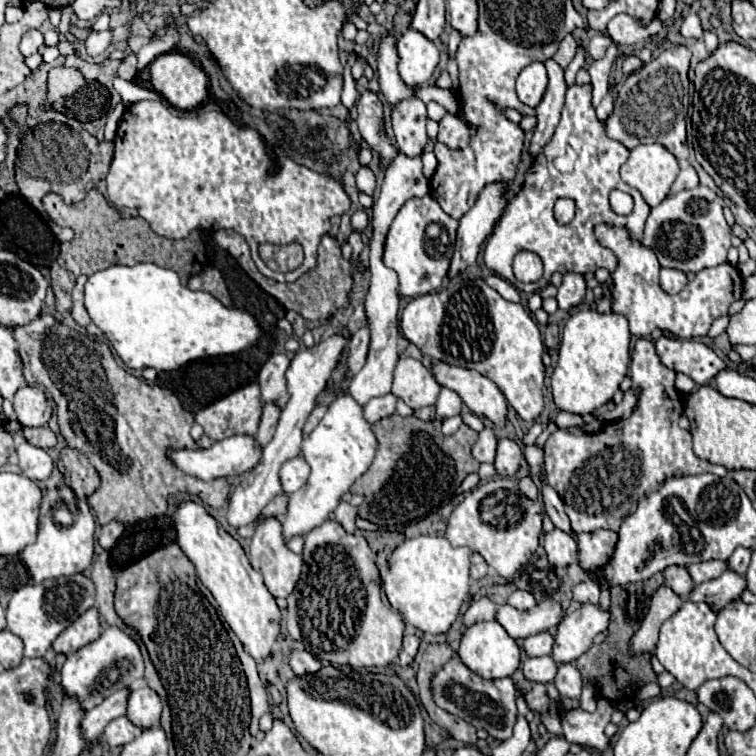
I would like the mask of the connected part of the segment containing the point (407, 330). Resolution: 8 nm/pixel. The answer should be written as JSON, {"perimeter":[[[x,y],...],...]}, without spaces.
{"perimeter":[[[462,278],[440,292],[412,298],[402,312],[400,326],[404,336],[432,360],[466,366],[490,378],[526,422],[540,416],[544,342],[538,324],[522,304],[504,300],[482,278]]]}

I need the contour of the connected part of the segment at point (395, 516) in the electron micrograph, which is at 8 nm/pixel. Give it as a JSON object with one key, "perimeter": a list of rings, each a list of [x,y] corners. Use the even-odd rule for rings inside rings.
{"perimeter":[[[392,414],[392,416],[378,420],[372,426],[372,430],[374,430],[374,436],[378,440],[376,458],[374,458],[372,466],[352,484],[350,492],[364,496],[364,502],[360,504],[360,510],[358,510],[360,518],[366,518],[374,524],[386,526],[390,530],[400,530],[400,528],[424,518],[432,510],[442,508],[442,504],[450,502],[450,498],[456,494],[456,488],[462,484],[462,480],[470,472],[478,472],[478,468],[480,468],[480,462],[472,456],[472,446],[478,440],[478,432],[474,432],[466,424],[462,424],[456,434],[444,436],[440,420],[424,422],[414,414],[406,416],[406,418]]]}

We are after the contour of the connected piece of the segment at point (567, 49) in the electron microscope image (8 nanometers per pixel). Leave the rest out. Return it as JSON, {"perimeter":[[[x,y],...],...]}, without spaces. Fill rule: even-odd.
{"perimeter":[[[568,34],[562,42],[560,42],[560,46],[558,46],[558,52],[554,54],[554,60],[562,66],[562,68],[566,68],[568,64],[570,64],[570,60],[574,58],[574,54],[576,54],[576,40],[574,40],[574,36],[572,34]]]}

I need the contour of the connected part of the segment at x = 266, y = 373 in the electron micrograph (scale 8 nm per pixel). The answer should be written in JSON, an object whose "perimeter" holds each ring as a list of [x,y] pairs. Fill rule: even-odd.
{"perimeter":[[[272,354],[266,364],[260,368],[260,390],[262,402],[276,400],[280,408],[286,404],[286,368],[290,366],[290,358],[286,354]]]}

